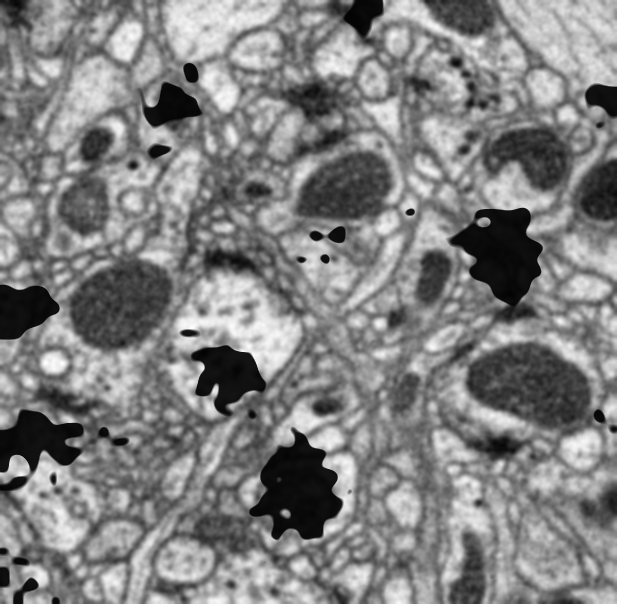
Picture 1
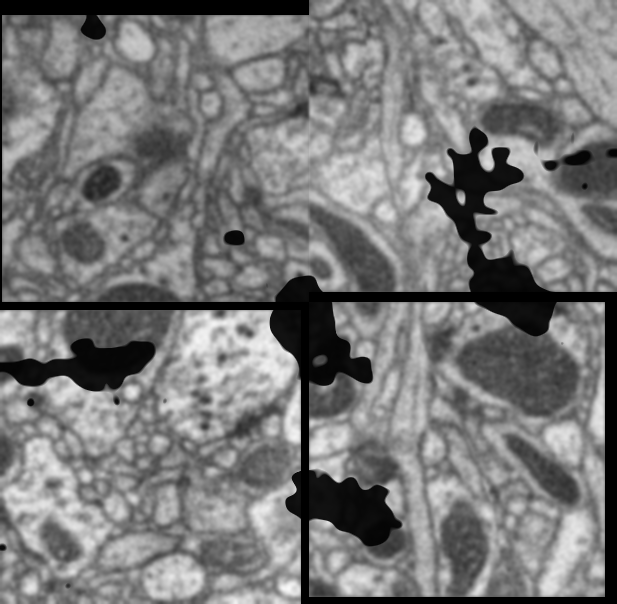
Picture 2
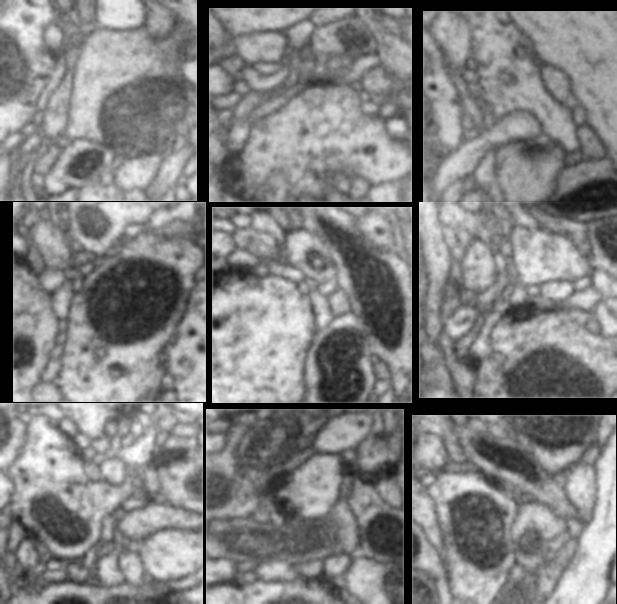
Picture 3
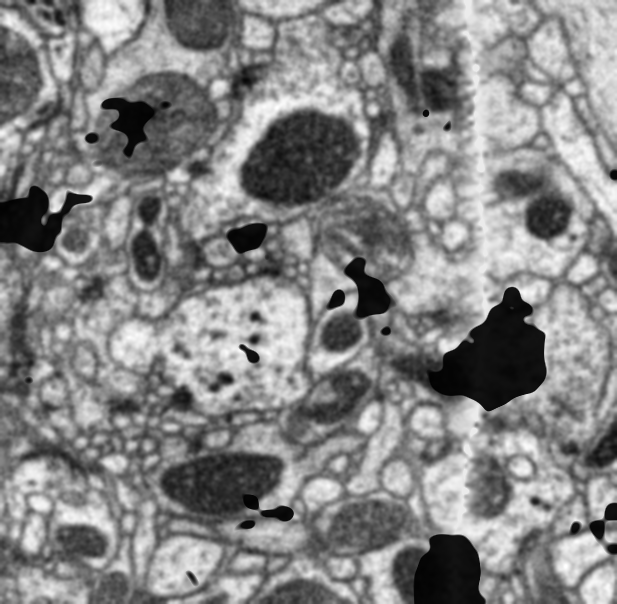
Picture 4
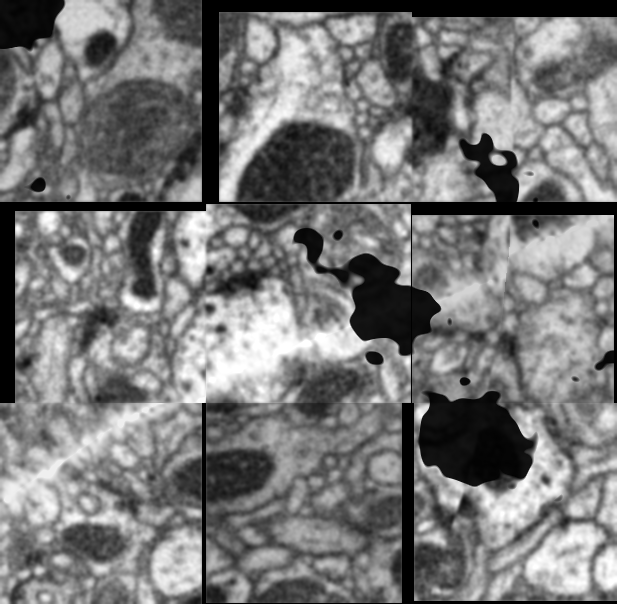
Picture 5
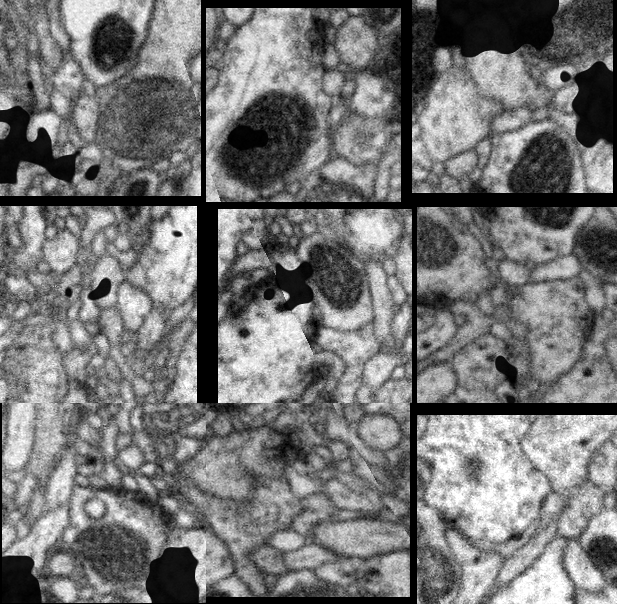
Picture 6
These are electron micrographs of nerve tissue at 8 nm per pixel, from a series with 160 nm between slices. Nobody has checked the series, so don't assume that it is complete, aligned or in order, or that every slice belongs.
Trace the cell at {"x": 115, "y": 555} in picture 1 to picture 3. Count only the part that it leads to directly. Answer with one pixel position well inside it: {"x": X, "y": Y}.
{"x": 139, "y": 524}

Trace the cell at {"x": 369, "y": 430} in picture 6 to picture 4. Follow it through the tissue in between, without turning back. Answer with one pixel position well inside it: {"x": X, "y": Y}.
{"x": 396, "y": 476}

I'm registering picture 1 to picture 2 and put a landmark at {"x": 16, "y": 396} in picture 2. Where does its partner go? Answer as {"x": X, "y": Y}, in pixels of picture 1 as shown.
{"x": 21, "y": 376}

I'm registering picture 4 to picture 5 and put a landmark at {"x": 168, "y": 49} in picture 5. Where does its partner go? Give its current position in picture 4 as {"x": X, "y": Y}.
{"x": 183, "y": 42}

